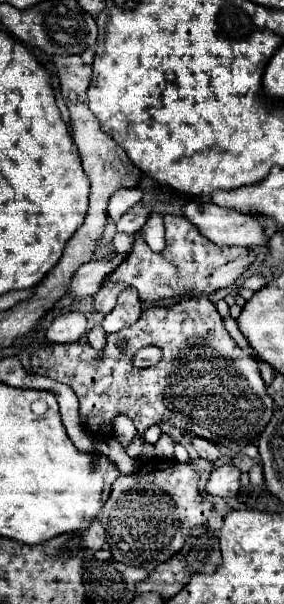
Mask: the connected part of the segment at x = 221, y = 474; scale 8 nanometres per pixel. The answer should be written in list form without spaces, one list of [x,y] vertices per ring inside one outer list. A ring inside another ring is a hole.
[[[221,465],[211,471],[209,483],[207,483],[207,493],[219,495],[219,497],[233,497],[241,489],[241,471],[235,465]]]

